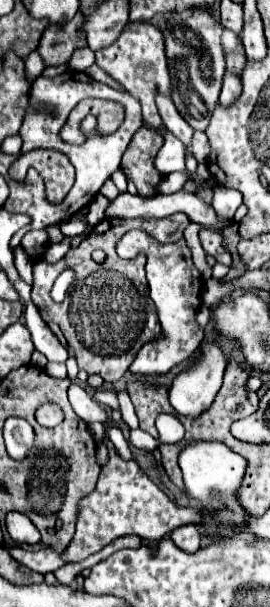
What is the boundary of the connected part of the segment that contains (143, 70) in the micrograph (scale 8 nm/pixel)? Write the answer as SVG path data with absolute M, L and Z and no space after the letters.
M129 22L121 36L111 44L105 46L103 50L95 52L97 64L111 74L117 82L125 86L125 90L141 102L143 108L143 120L151 128L159 128L163 124L157 106L155 106L155 94L169 94L171 92L171 82L169 82L169 68L167 68L167 58L165 58L165 46L163 46L163 34L145 22Z

